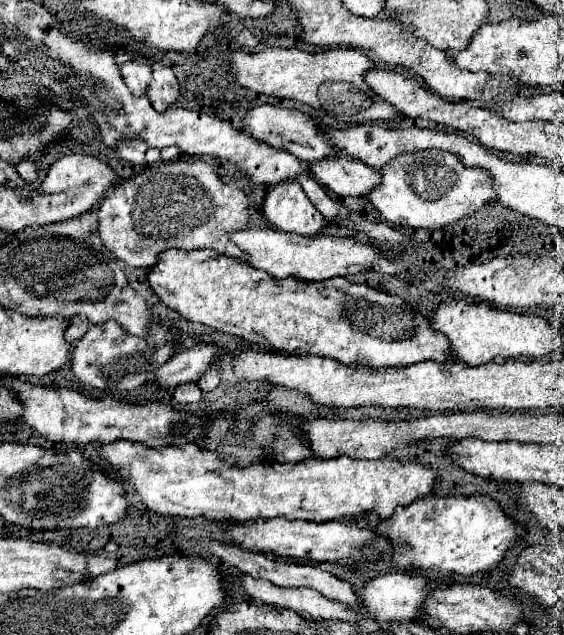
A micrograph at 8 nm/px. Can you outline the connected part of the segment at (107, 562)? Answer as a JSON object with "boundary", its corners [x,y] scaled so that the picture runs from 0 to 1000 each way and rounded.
{"boundary":[[[152,872],[152,882],[156,882],[156,888],[152,888],[152,907],[156,910],[188,904],[209,891],[209,885],[202,879],[181,879],[170,872]]]}

